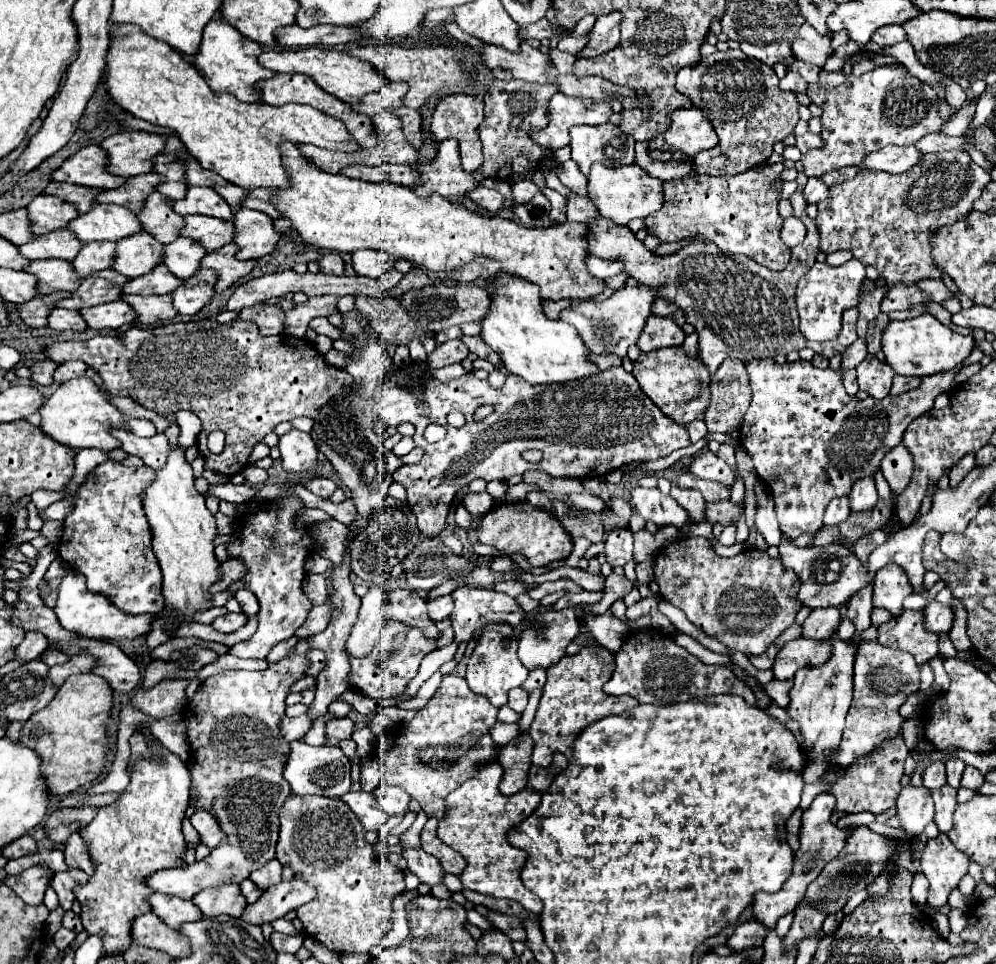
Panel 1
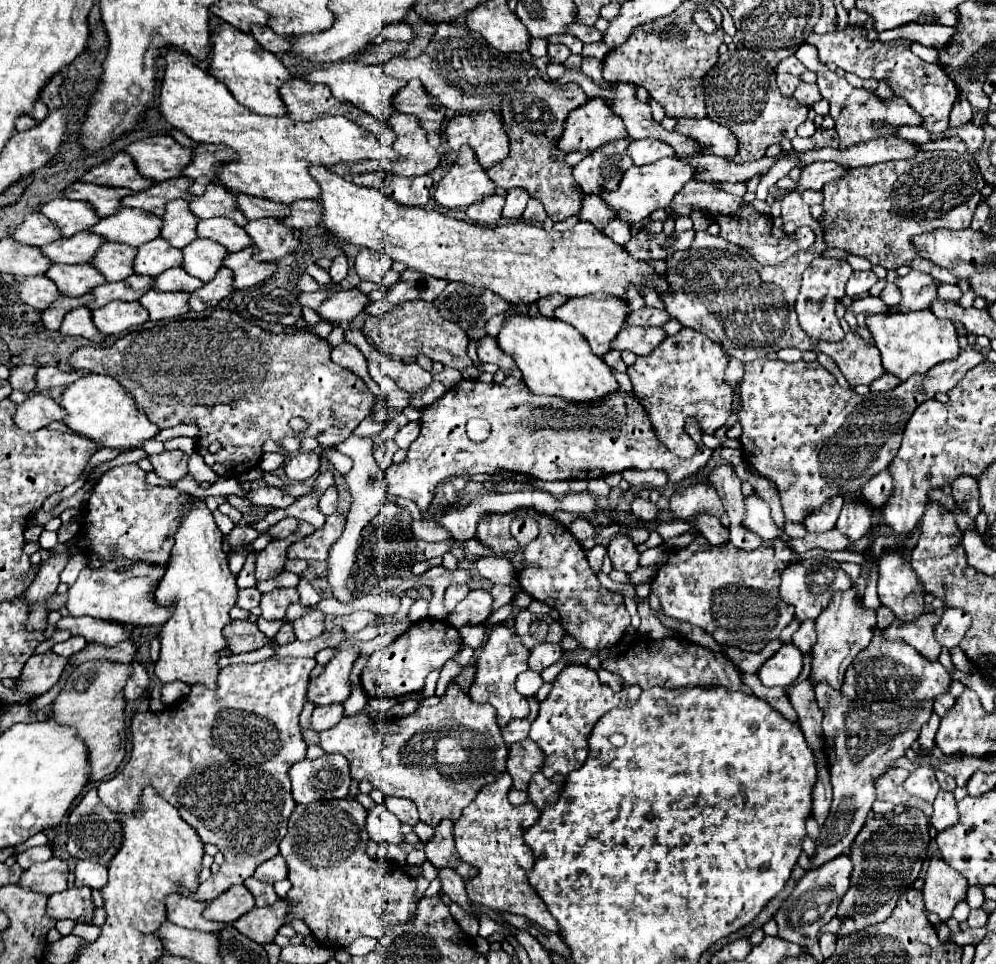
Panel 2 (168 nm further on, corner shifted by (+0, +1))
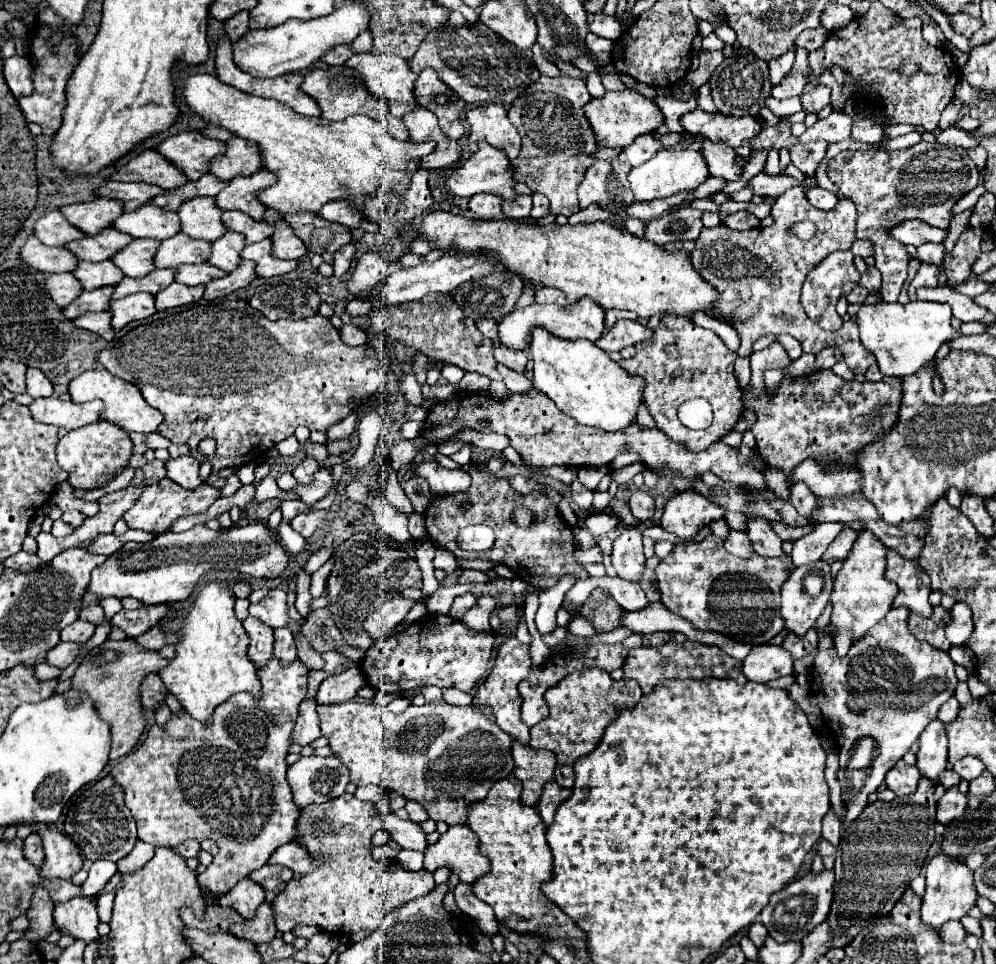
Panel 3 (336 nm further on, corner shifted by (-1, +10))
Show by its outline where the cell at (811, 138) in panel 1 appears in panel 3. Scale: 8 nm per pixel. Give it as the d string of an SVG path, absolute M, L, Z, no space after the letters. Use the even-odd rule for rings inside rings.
M833 111L829 117L817 121L813 127L809 127L801 137L799 141L801 143L807 143L807 141L817 141L817 139L823 139L827 143L837 143L837 141L843 141L851 135L851 123L853 119L841 111Z

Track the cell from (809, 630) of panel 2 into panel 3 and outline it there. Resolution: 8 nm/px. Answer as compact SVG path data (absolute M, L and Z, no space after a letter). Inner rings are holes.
M809 629L805 635L789 633L783 641L783 647L793 655L793 659L799 659L817 647L817 631Z

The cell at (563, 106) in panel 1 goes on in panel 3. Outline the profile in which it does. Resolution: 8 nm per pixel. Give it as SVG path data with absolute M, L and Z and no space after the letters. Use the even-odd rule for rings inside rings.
M633 89L623 91L605 91L603 97L593 97L585 107L585 117L591 125L591 131L595 135L595 141L599 147L617 147L623 149L631 145L631 141L643 133L649 133L657 129L659 123L663 123L663 113L659 107L651 101L639 95Z

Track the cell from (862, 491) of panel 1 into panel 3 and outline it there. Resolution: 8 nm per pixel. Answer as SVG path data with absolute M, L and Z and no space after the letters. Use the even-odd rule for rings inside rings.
M843 527L841 529L841 533L835 537L835 541L827 547L827 551L823 553L823 559L825 561L829 561L829 563L833 563L833 561L843 561L845 557L847 557L847 553L851 551L851 547L853 547L853 543L855 543L855 539L857 539L857 531L855 529L851 529L851 527Z

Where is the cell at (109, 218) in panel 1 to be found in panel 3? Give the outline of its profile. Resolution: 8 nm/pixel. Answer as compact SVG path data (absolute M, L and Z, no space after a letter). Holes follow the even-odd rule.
M147 203L129 213L121 213L113 221L113 227L131 237L149 237L161 241L179 233L179 217L173 211Z

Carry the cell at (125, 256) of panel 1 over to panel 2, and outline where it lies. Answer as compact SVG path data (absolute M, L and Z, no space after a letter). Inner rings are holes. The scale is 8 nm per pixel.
M156 238L140 246L134 260L134 272L146 276L158 276L174 266L182 266L182 252L172 248L164 238Z

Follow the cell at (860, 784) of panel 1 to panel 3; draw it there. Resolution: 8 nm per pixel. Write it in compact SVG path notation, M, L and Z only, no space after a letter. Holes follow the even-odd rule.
M903 759L895 763L895 767L887 773L885 785L895 791L897 797L907 797L909 793L915 793L917 783L921 779L921 773L915 769L915 765L907 765Z

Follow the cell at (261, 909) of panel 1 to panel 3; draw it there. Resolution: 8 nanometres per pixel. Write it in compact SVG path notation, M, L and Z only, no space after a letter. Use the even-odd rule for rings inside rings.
M263 903L257 907L255 917L247 919L243 923L235 923L229 929L235 937L253 941L253 943L265 943L271 941L277 933L275 929L275 917L273 917L273 907L269 903Z

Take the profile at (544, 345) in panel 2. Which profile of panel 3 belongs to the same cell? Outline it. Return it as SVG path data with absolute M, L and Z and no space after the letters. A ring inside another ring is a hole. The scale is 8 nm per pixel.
M535 325L531 329L529 353L533 359L535 389L545 393L565 415L583 425L605 431L619 431L635 421L637 407L643 399L643 381L631 377L595 343L583 339L561 339L545 327Z

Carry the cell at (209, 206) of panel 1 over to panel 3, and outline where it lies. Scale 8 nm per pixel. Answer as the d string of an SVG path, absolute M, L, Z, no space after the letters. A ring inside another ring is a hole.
M259 169L253 175L237 175L233 177L227 187L215 197L217 207L219 209L235 209L235 211L243 211L249 217L253 217L255 221L263 219L263 203L257 199L257 191L273 185L275 183L275 175L267 169Z

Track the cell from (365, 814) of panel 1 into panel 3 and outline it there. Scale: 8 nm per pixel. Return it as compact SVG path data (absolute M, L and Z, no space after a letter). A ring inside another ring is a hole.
M387 813L383 817L383 827L389 831L391 839L397 841L403 849L417 849L425 851L425 833L423 829L413 821L403 821L395 813Z

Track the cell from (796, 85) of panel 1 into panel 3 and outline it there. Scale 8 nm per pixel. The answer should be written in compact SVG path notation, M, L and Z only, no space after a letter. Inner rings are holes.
M819 83L815 87L809 87L801 95L801 103L803 103L803 109L807 113L819 113L829 103L829 97L831 97L831 87Z

